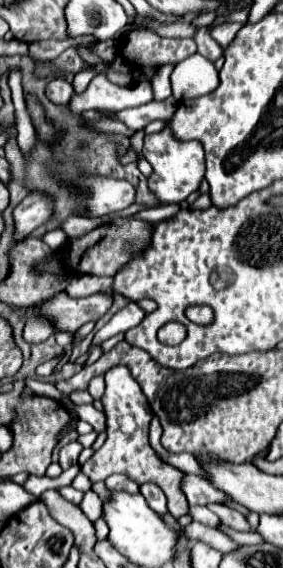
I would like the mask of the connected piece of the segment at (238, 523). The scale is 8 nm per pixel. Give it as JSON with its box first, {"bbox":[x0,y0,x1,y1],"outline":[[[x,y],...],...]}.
{"bbox":[209,503,249,531],"outline":[[[221,503],[209,505],[209,509],[219,515],[219,519],[223,521],[223,525],[227,525],[227,527],[231,527],[231,529],[235,529],[235,531],[249,531],[247,519],[245,519],[237,509],[227,507],[227,505],[221,505]]]}

